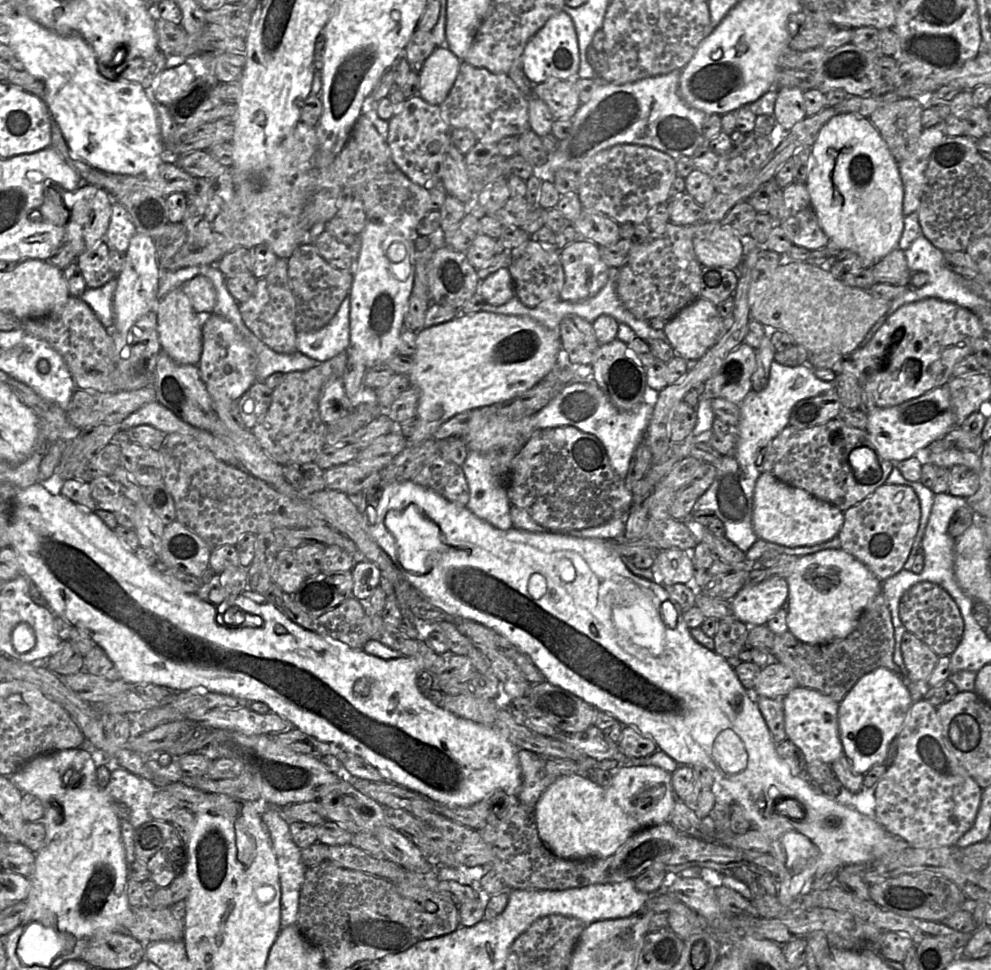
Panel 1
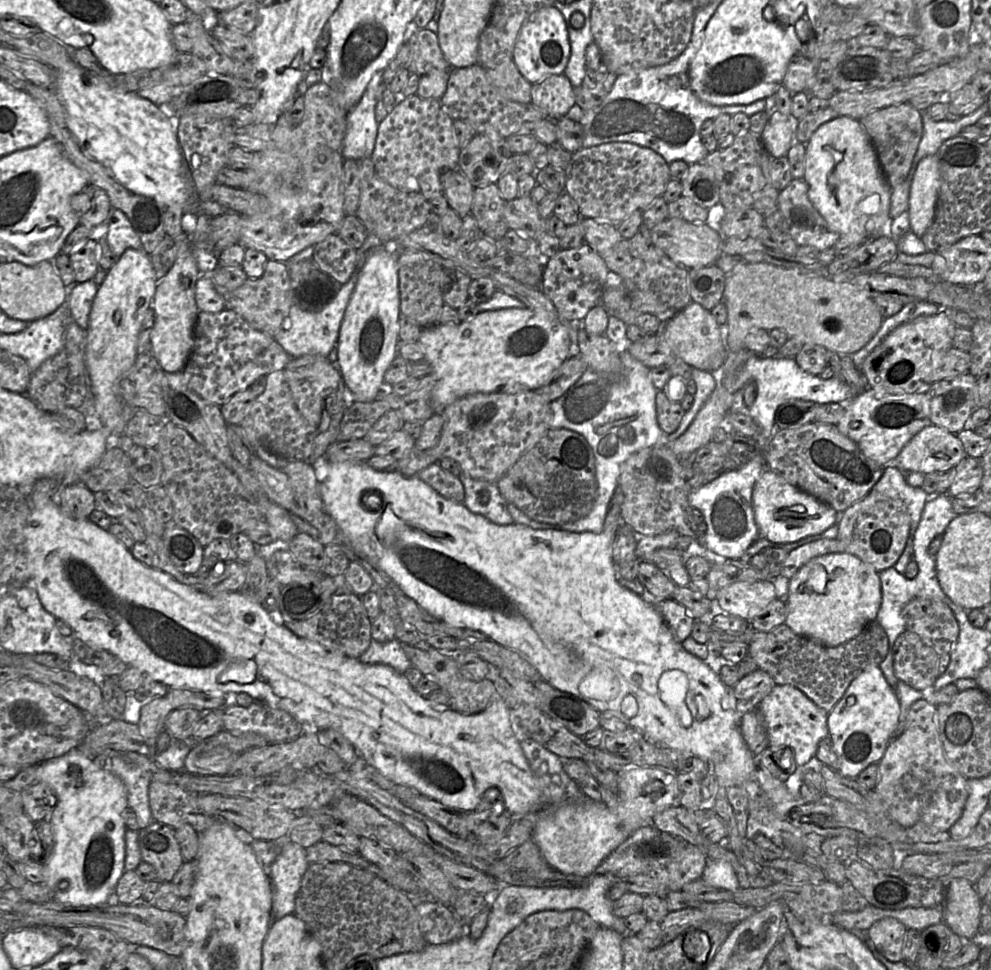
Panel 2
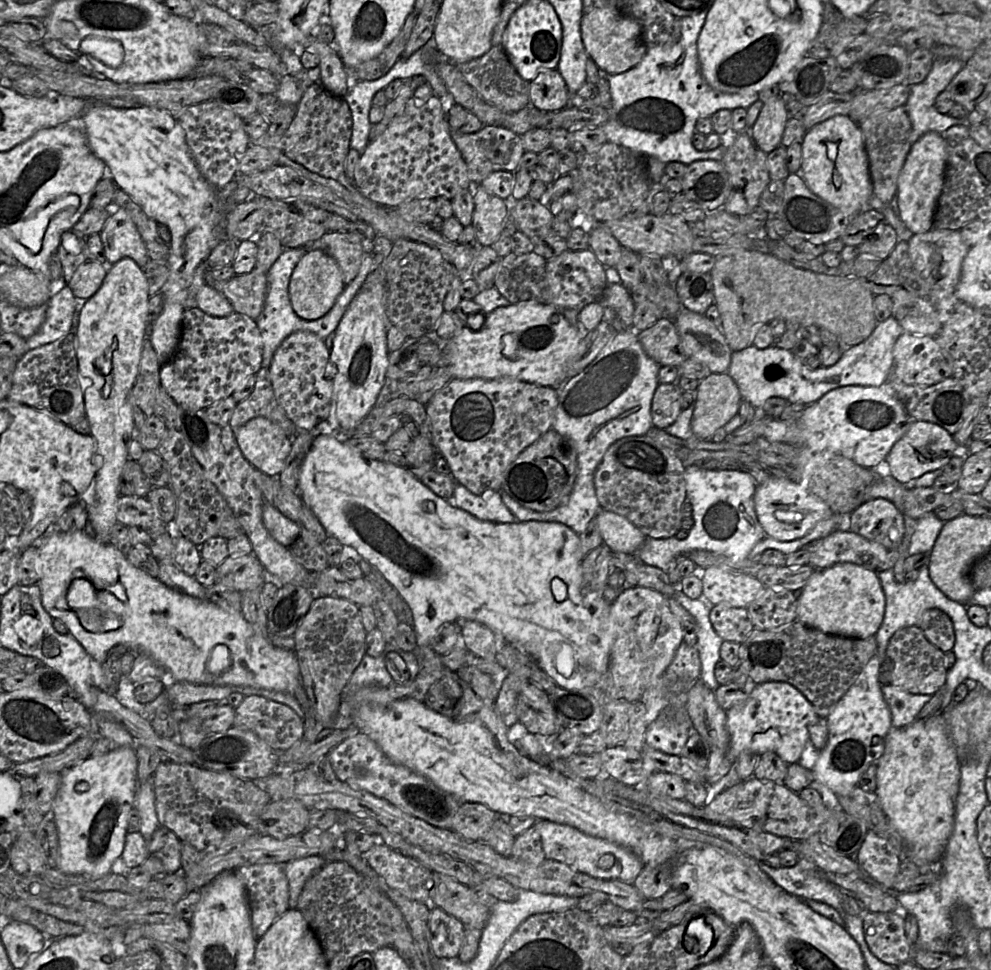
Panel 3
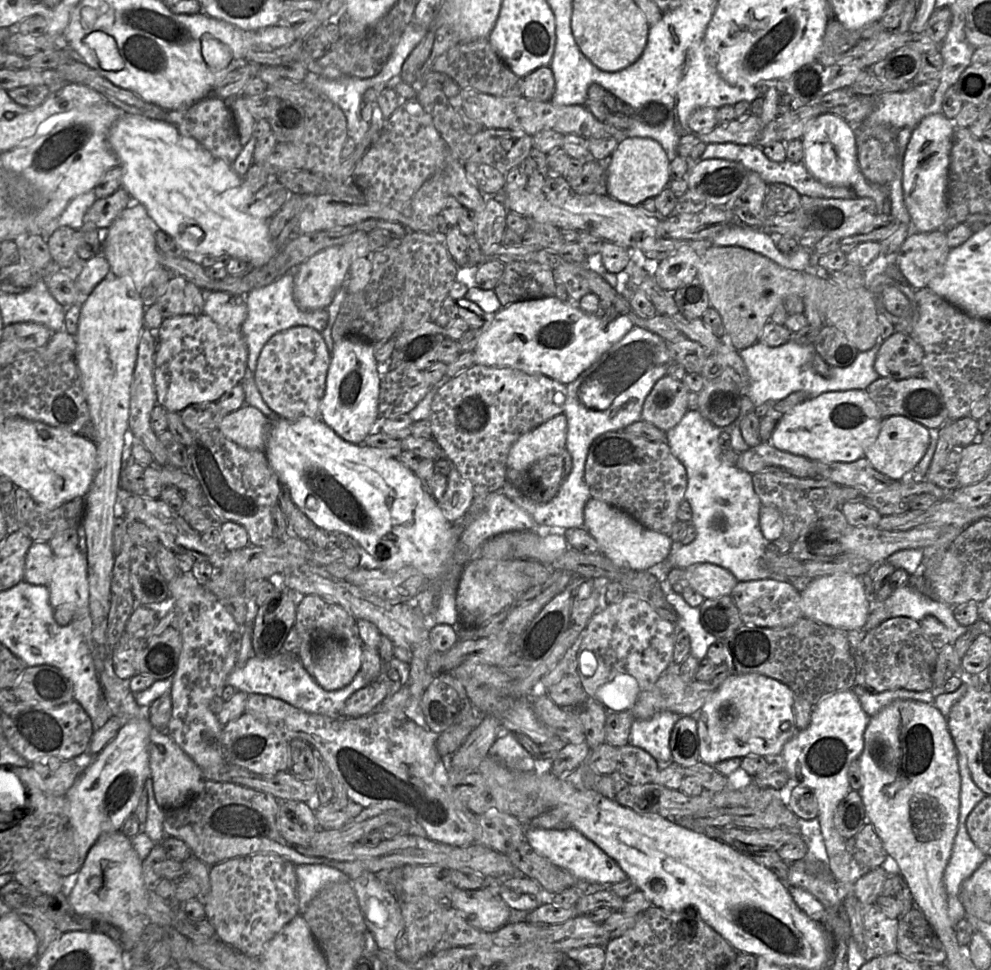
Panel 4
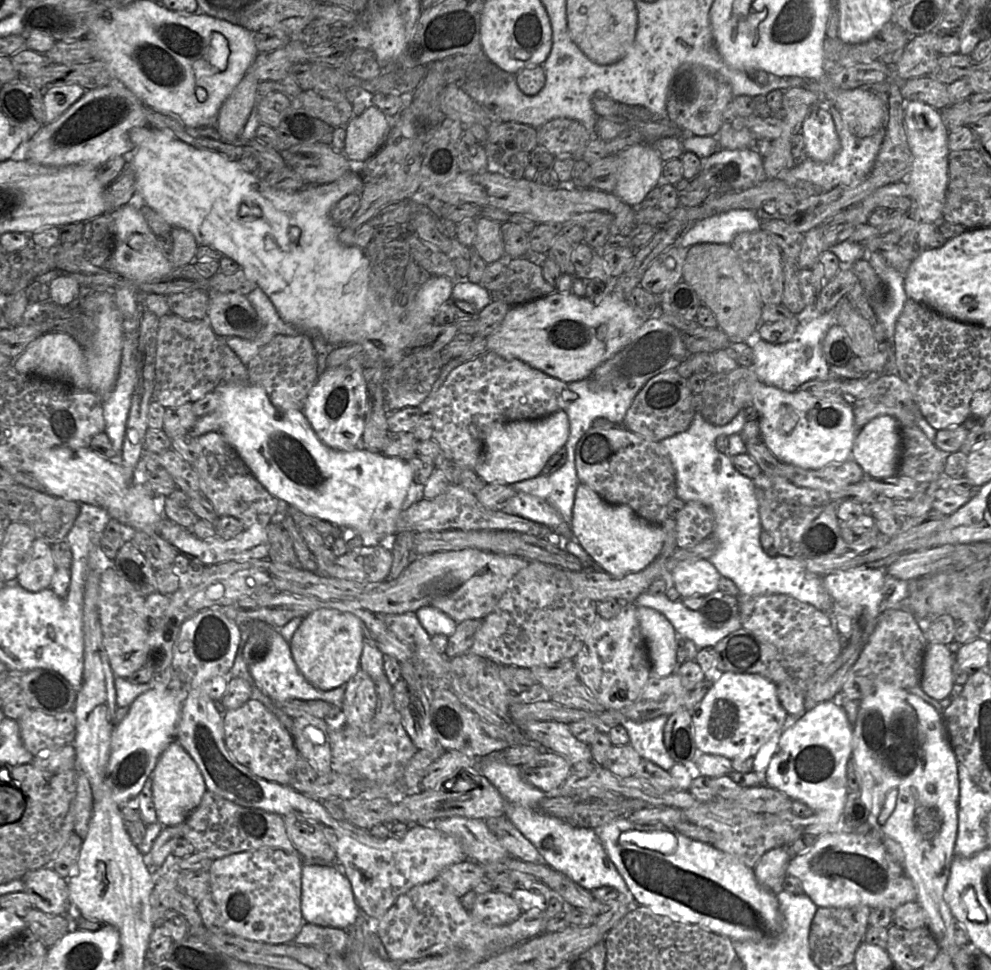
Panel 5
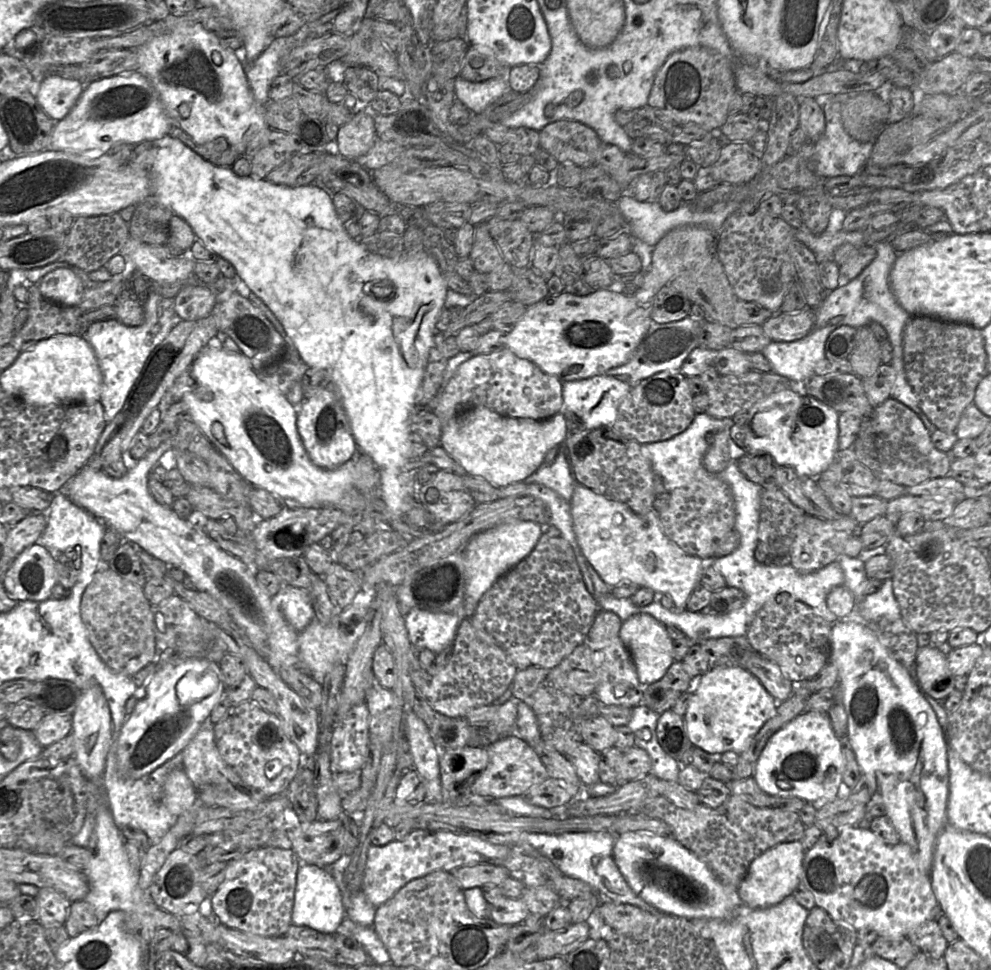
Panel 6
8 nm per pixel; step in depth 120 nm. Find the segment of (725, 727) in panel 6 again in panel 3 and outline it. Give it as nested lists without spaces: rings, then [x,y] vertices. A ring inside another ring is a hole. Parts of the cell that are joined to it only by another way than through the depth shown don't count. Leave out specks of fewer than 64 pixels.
[[[782,681],[756,684],[752,692],[739,704],[726,711],[729,746],[725,750],[711,749],[704,769],[705,784],[710,787],[718,782],[735,763],[742,752],[776,753],[785,763],[799,763],[808,746],[809,726],[820,718],[812,704],[794,686]]]

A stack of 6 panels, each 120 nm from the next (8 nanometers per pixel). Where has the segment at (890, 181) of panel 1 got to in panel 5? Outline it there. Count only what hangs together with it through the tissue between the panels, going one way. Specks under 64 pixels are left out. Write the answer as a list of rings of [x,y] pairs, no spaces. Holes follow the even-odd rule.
[[[824,106],[813,107],[801,126],[805,156],[818,162],[832,159],[840,149],[833,118]]]

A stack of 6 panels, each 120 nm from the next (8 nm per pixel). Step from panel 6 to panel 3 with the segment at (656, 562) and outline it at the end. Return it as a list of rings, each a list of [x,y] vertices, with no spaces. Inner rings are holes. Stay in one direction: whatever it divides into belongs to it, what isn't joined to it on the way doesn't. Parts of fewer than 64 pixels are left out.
[[[600,509],[595,516],[598,529],[607,545],[614,553],[635,555],[644,543],[644,533],[625,517]],[[719,568],[699,570],[703,583],[702,598],[710,606],[725,603],[746,608],[764,587],[755,577],[732,574]]]

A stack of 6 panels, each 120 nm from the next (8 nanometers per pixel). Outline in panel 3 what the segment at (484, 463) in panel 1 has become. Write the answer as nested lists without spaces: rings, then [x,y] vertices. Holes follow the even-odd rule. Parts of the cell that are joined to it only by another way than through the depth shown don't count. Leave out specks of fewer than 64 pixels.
[[[455,482],[452,504],[479,520],[495,523],[518,521],[502,501],[501,491],[486,490],[481,495],[476,495],[464,485]]]

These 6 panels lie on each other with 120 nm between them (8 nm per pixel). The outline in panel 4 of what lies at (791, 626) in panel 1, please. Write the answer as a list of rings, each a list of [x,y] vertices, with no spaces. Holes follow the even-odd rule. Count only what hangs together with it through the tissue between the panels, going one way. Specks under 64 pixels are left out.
[[[834,574],[815,578],[800,593],[803,617],[822,624],[849,630],[861,630],[870,613],[870,600],[863,578],[851,574]]]

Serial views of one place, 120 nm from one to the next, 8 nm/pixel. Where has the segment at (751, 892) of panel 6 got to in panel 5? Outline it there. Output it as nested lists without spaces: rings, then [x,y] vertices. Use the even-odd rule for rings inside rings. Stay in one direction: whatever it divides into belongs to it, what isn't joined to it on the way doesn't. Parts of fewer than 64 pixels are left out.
[[[777,847],[766,852],[754,867],[758,883],[774,894],[782,891],[786,868],[792,855],[787,847]]]

